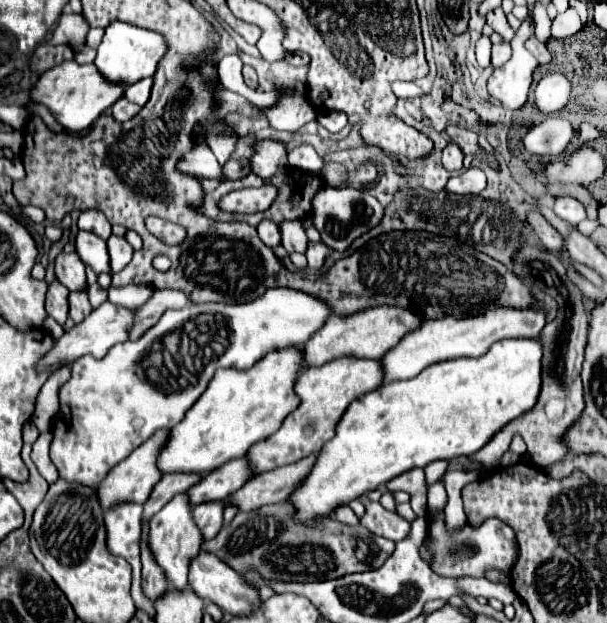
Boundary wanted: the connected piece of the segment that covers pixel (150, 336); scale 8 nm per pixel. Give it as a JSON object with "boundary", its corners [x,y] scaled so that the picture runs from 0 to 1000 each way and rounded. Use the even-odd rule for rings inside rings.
{"boundary":[[[443,464],[433,477],[400,486],[331,486],[311,490],[308,496],[278,496],[269,509],[236,535],[226,547],[203,547],[186,554],[170,576],[133,573],[120,583],[120,599],[110,615],[97,624],[100,657],[87,676],[87,708],[84,708],[84,740],[91,743],[97,766],[130,778],[157,782],[176,756],[242,708],[262,689],[282,689],[292,682],[311,653],[341,624],[354,592],[410,592],[430,579],[440,567],[493,557],[512,541],[545,506],[545,496],[519,477],[486,467],[486,464]]]}

